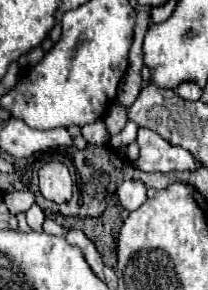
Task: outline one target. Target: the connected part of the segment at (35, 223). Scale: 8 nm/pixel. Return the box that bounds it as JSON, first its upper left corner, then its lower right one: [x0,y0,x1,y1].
[26,206,44,230]

